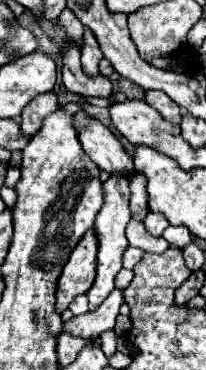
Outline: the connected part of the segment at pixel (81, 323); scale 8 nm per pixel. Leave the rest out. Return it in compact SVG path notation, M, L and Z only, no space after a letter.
M114 288L112 294L98 306L98 310L82 314L78 318L74 316L72 320L68 320L64 324L62 332L72 330L72 334L80 334L82 338L90 338L90 336L98 336L106 330L112 330L122 304L124 304L124 294L122 294L122 290Z

